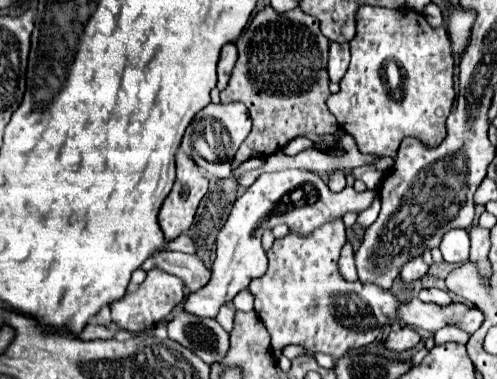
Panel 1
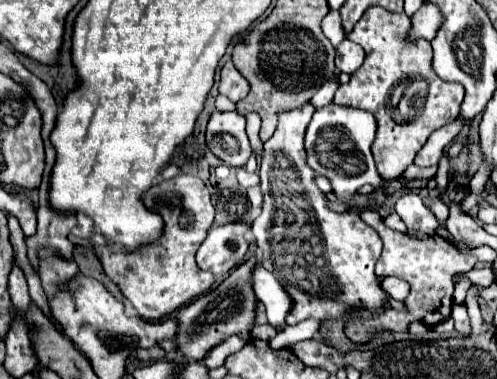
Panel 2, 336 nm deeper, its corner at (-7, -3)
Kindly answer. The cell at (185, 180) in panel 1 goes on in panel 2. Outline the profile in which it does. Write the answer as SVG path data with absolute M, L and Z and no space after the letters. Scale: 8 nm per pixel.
M181 173L173 179L155 183L145 195L143 203L157 211L165 221L163 241L153 247L145 247L139 251L119 251L113 253L111 245L95 245L97 257L103 263L107 277L121 289L123 297L137 309L139 317L147 321L155 321L159 317L167 317L181 309L185 303L201 297L213 285L213 275L209 271L201 271L195 263L195 251L203 243L209 227L213 225L215 207L211 203L209 191L199 177Z

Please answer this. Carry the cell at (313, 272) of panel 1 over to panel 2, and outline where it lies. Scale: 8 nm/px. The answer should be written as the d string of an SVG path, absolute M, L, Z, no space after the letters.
M305 103L299 109L285 111L279 115L279 125L273 137L263 145L263 161L261 161L261 191L263 191L263 211L253 221L251 231L257 241L257 249L261 253L261 263L267 271L271 271L283 289L291 295L293 307L287 315L287 323L295 325L303 319L331 321L345 319L355 311L379 313L391 301L391 295L381 287L381 279L375 275L375 263L381 255L381 239L379 235L359 219L359 213L345 211L335 213L327 209L325 195L315 187L315 171L305 163L303 135L313 115L313 105Z

